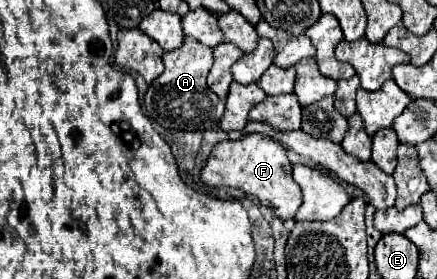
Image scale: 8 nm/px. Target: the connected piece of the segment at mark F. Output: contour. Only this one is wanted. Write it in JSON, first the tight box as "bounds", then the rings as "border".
{"bounds":[200,133,302,221],"border":[[[250,133],[242,139],[218,143],[206,161],[200,179],[212,187],[234,187],[258,197],[258,201],[264,207],[270,207],[282,221],[294,219],[302,203],[302,193],[298,183],[292,179],[292,167],[286,157],[286,149],[262,133]]]}

